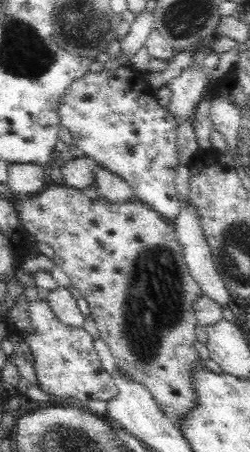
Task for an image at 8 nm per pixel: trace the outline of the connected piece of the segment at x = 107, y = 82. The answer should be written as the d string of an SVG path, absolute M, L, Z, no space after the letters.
M107 66L105 69L98 72L87 70L85 75L82 75L77 79L73 79L73 83L71 83L71 85L67 85L65 93L57 99L57 109L59 127L63 127L69 131L69 134L73 136L73 141L82 151L85 158L92 159L94 162L97 162L101 168L119 176L119 178L123 179L123 181L127 182L132 187L136 200L157 211L163 219L175 223L175 220L178 218L181 211L181 203L177 197L175 182L173 181L177 166L179 165L179 162L177 161L177 130L179 125L177 125L177 122L173 120L173 116L169 114L167 108L160 104L157 92L149 84L144 71L137 70L133 66L123 66L118 68Z

